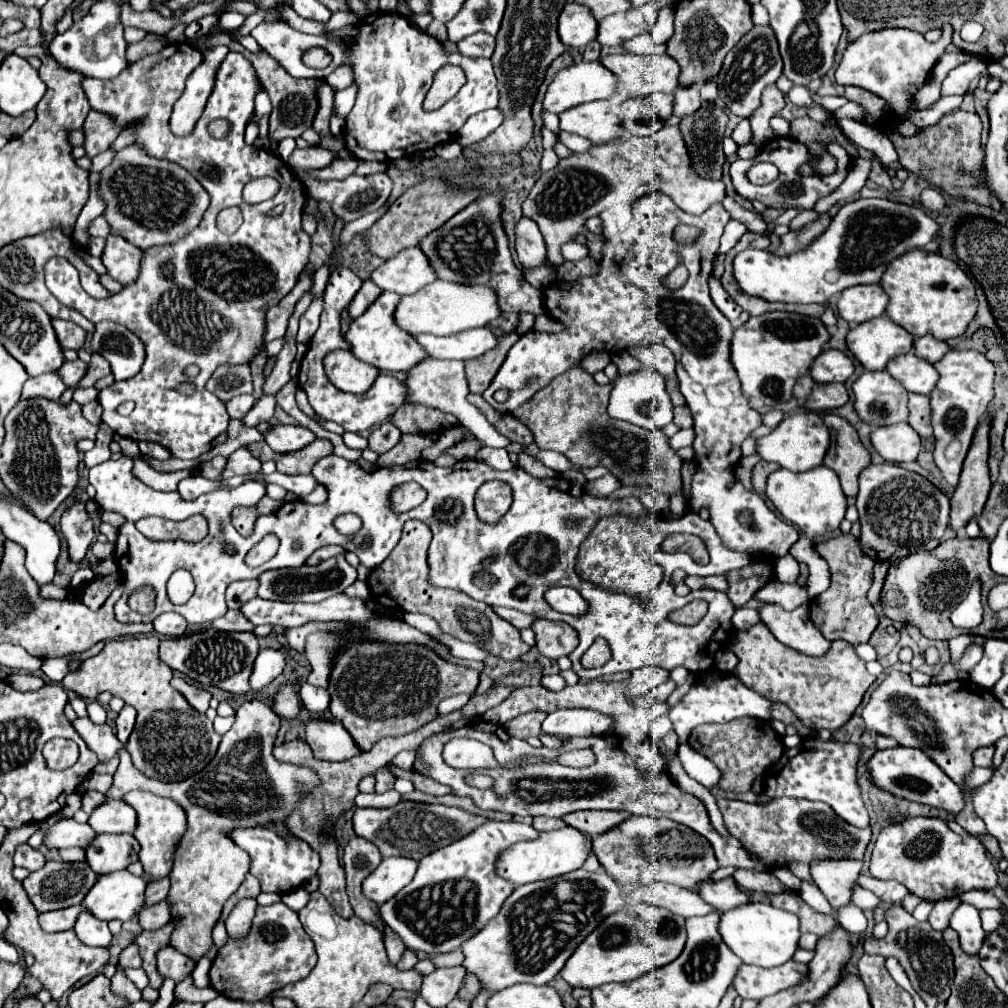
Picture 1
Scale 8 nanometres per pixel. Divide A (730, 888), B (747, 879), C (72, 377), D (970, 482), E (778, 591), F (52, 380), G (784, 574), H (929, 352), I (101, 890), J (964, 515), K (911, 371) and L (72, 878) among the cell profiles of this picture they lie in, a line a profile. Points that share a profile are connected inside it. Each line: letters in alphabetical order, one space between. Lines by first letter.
A
B
C
D J
E
F
G
H
I
K
L

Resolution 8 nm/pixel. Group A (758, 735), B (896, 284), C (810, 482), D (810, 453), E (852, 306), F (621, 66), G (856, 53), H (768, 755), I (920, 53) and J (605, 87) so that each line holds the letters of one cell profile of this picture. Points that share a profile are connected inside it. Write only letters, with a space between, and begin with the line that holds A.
A H
B
C
D
E
F
G I
J

